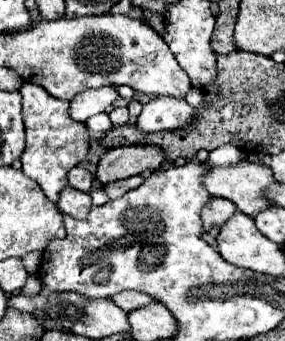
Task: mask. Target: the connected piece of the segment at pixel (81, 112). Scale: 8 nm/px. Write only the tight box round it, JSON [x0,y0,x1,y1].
[69,86,119,122]

